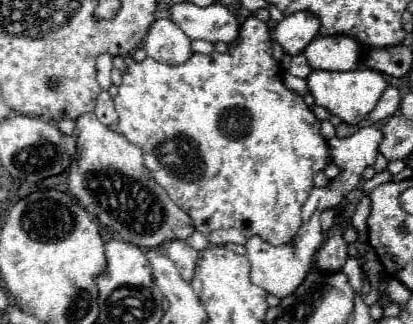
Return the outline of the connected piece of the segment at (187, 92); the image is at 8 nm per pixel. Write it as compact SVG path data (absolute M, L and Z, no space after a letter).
M249 17L241 25L239 43L229 45L227 55L219 55L217 51L213 51L211 55L197 55L195 53L189 59L189 63L183 63L181 67L171 67L171 65L165 65L165 63L157 63L153 59L145 59L143 63L135 63L131 57L125 57L125 63L127 63L127 73L123 73L123 83L119 85L119 93L115 97L115 109L117 109L117 115L119 115L117 131L129 143L135 143L137 147L141 147L145 167L149 169L153 179L167 191L171 201L175 205L179 205L193 219L195 229L201 231L203 235L211 235L217 229L235 227L245 237L259 235L263 241L267 241L271 245L289 243L301 227L301 207L303 207L305 199L309 197L309 191L313 189L313 175L317 171L325 169L331 163L331 155L329 155L327 141L321 137L321 121L305 105L301 95L289 91L283 85L283 71L281 71L279 63L275 61L275 57L271 53L271 37L269 37L267 25L263 21L259 21L257 17Z

